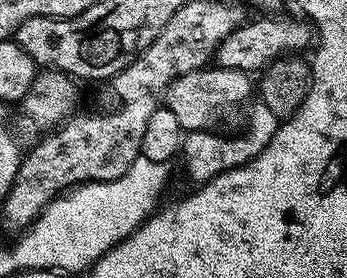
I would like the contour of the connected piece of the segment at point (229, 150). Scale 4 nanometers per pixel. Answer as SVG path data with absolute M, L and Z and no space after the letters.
M261 100L253 101L249 108L244 135L226 136L216 134L214 130L209 129L186 132L183 135L180 156L181 159L184 158L184 164L194 180L193 183L203 184L220 173L239 168L241 165L247 164L248 161L254 160L266 148L268 142L271 141L272 135L278 129L280 121Z

